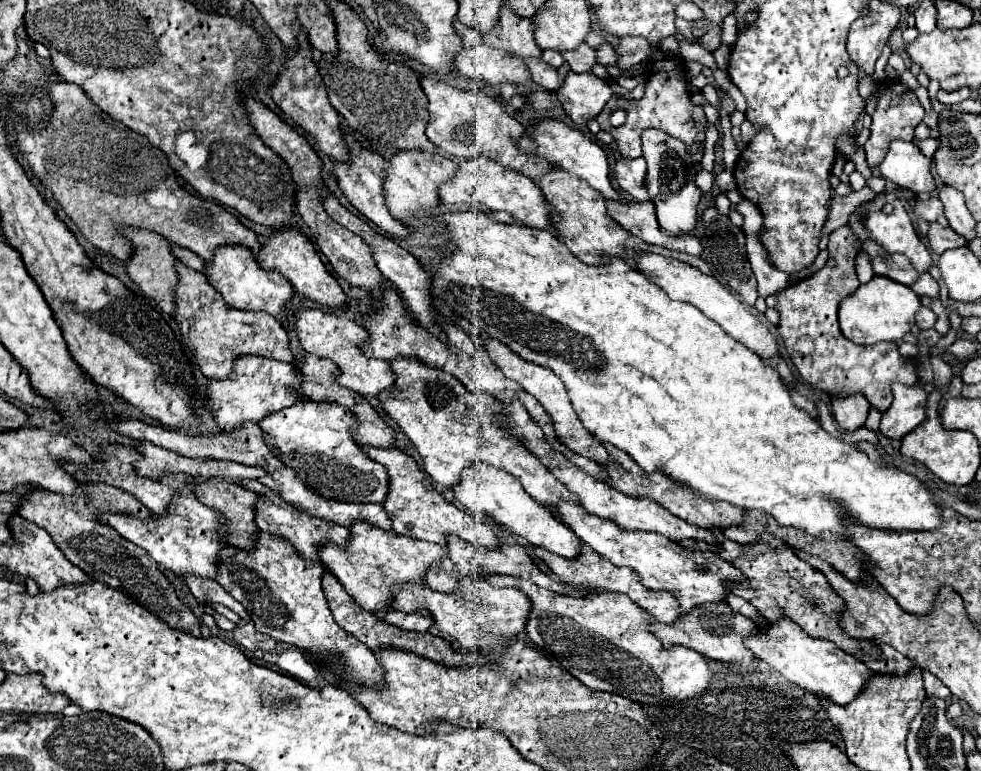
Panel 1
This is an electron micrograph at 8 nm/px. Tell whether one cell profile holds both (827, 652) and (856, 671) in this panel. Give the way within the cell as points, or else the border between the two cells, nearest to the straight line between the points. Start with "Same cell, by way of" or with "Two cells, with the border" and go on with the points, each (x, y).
Same cell, by way of (827, 672)

